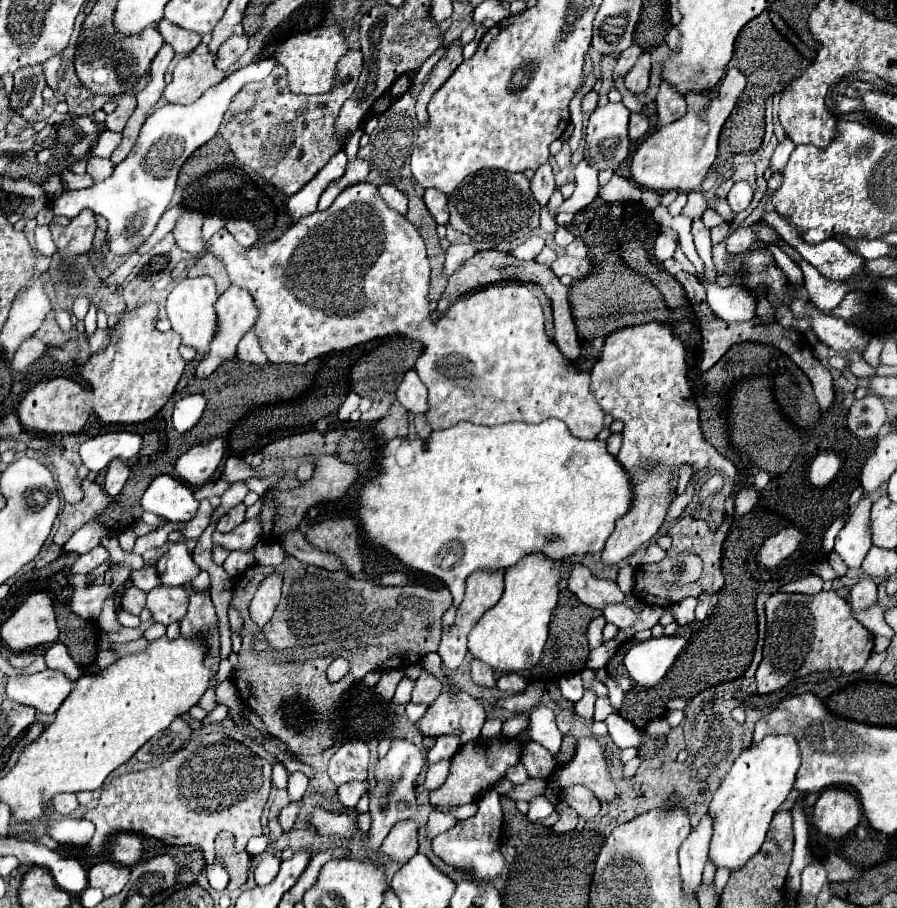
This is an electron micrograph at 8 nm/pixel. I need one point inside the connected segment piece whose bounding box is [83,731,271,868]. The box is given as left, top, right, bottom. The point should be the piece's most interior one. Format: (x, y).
(214, 784)

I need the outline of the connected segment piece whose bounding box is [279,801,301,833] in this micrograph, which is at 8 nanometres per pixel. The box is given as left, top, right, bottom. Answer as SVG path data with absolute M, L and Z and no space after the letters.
M299 801L297 803L289 803L281 813L279 813L279 821L281 821L281 827L283 827L283 831L287 833L291 827L293 827L293 823L295 823L295 819L297 819L297 815L299 815Z

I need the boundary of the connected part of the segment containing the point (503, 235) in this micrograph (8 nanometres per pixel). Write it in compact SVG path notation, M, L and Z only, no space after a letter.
M479 171L465 177L465 181L449 195L449 225L467 233L481 243L501 243L525 237L539 227L539 203L535 201L529 179L523 173L509 171Z

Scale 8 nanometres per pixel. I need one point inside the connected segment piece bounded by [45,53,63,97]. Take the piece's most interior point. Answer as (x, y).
(51, 67)

